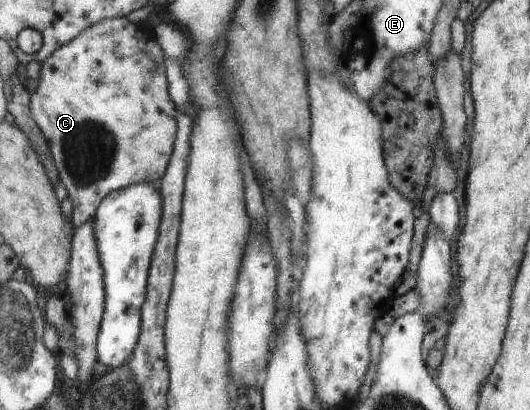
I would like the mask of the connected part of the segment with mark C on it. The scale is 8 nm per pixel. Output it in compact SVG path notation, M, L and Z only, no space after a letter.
M110 18L90 26L85 32L78 34L69 44L63 45L61 49L58 49L57 52L41 63L38 87L33 94L30 94L30 109L36 125L47 139L55 168L58 170L59 181L63 182L63 186L68 192L68 198L73 207L71 222L76 230L87 221L93 220L98 206L114 190L126 189L131 185L141 183L153 183L155 180L163 178L167 170L176 139L178 112L168 93L168 78L166 77L163 49L159 46L155 33L148 29L145 23L131 23L127 18Z

